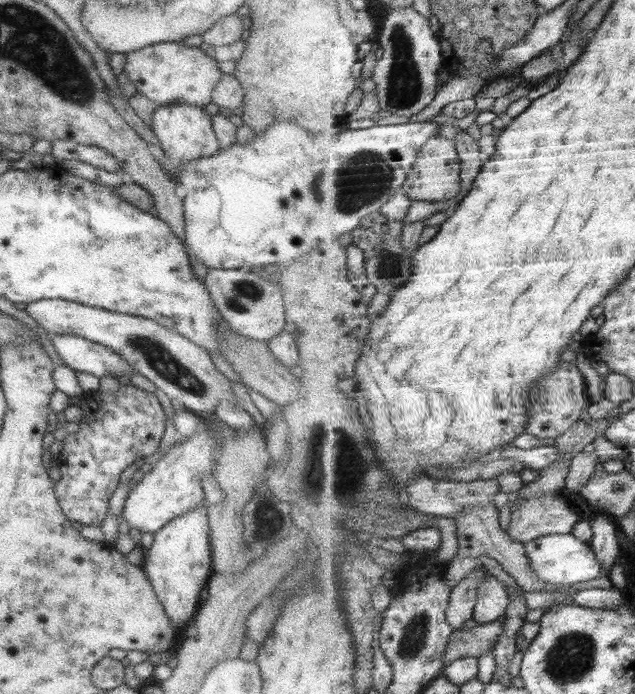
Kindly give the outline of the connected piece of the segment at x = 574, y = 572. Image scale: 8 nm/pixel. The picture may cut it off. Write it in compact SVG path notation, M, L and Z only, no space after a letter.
M546 534L525 545L525 554L529 559L529 567L541 581L547 582L557 589L566 589L577 582L587 582L601 578L603 567L597 560L592 545L571 534Z

